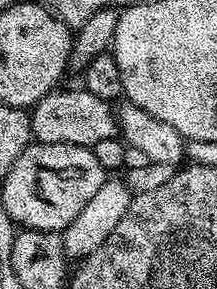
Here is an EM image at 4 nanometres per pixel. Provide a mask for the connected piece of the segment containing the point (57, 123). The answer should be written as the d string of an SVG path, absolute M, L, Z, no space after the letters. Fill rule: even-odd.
M76 86L73 92L53 90L31 109L32 139L37 144L69 144L92 149L102 138L117 138L118 116L113 105Z

